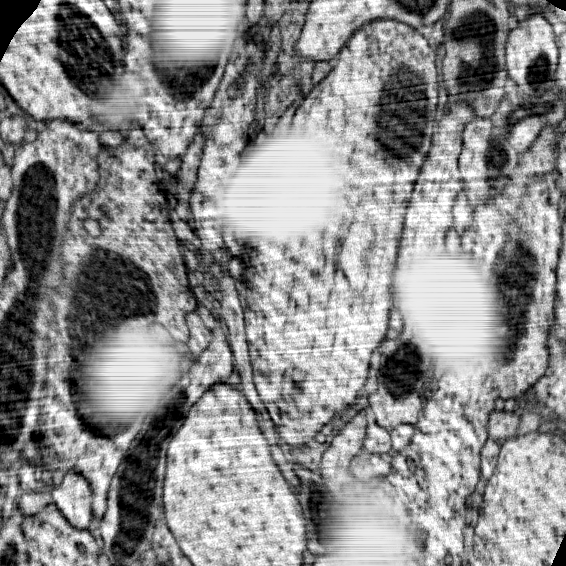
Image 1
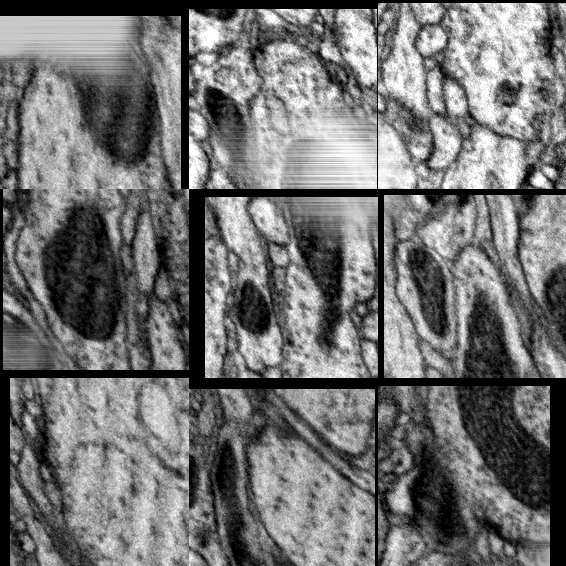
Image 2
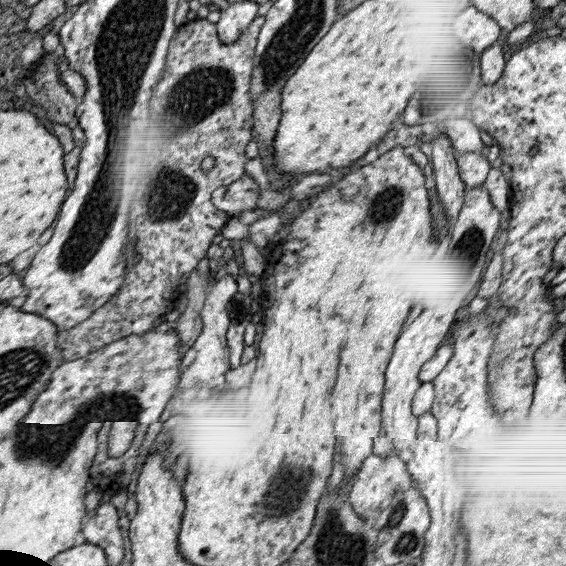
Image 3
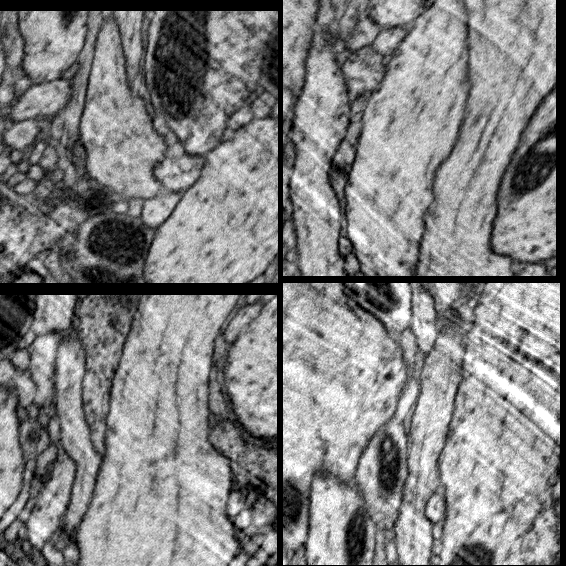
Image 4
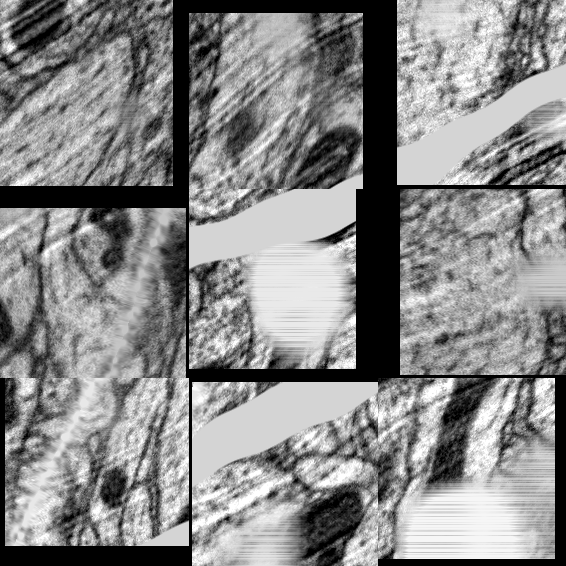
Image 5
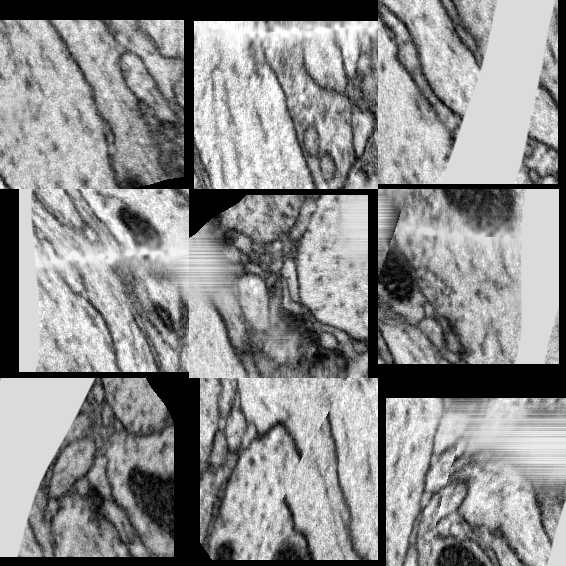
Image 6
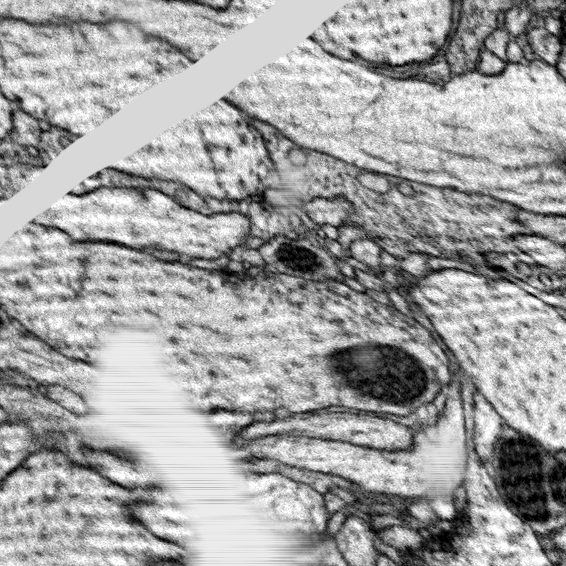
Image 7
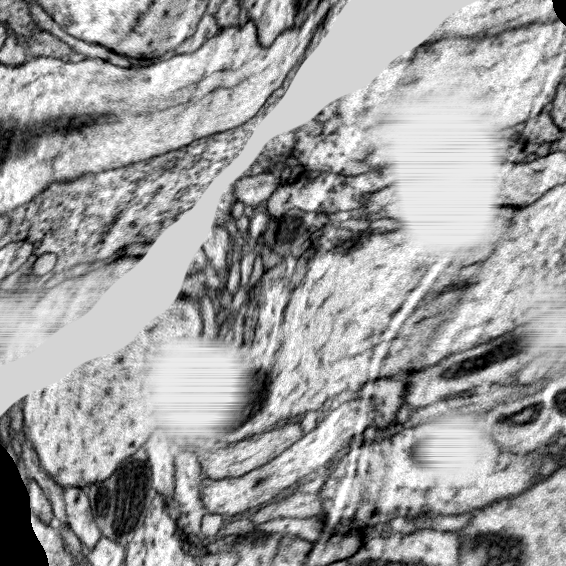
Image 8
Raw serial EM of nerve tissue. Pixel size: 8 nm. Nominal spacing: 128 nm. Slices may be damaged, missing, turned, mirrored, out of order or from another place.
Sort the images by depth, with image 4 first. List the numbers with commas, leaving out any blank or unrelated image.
4, 6, 7, 8, 5, 3, 1, 2

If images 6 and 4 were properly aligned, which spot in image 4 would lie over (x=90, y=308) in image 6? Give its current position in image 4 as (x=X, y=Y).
(x=446, y=466)

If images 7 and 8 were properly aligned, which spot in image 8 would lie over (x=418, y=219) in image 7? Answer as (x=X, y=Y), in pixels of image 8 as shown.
(x=124, y=210)

